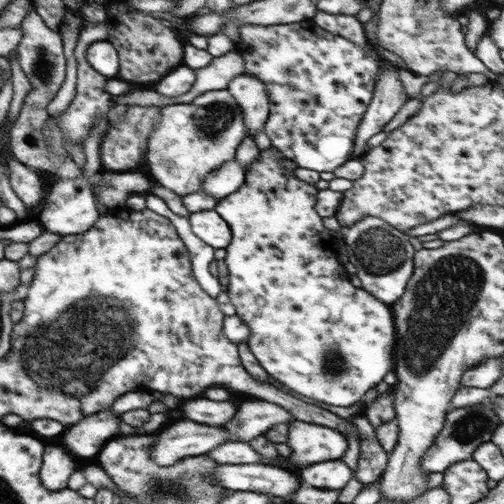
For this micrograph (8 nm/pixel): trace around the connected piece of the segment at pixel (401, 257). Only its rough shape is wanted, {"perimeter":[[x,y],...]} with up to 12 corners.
{"perimeter":[[377,216],[341,227],[361,290],[404,294],[416,251]]}

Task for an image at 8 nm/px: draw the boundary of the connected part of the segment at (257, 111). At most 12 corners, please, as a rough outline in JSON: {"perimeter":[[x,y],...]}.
{"perimeter":[[234,77],[227,91],[241,106],[247,136],[269,117],[264,83]]}

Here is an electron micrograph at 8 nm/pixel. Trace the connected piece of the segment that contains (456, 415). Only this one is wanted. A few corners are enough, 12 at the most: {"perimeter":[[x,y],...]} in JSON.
{"perimeter":[[490,403],[451,408],[426,472],[473,458],[502,420]]}

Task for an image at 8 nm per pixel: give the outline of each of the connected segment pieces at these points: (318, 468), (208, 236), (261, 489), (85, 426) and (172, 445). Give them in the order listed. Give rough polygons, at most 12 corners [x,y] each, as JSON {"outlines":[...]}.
{"outlines":[[[342,459],[313,464],[300,480],[314,488],[340,490],[353,471]],[[214,210],[187,217],[193,233],[212,248],[226,248],[232,233]],[[266,463],[221,464],[231,491],[288,496],[298,476]],[[110,410],[65,428],[55,443],[81,461],[95,459],[118,436],[121,416]],[[184,420],[157,432],[151,458],[172,466],[236,442],[222,428]]]}

